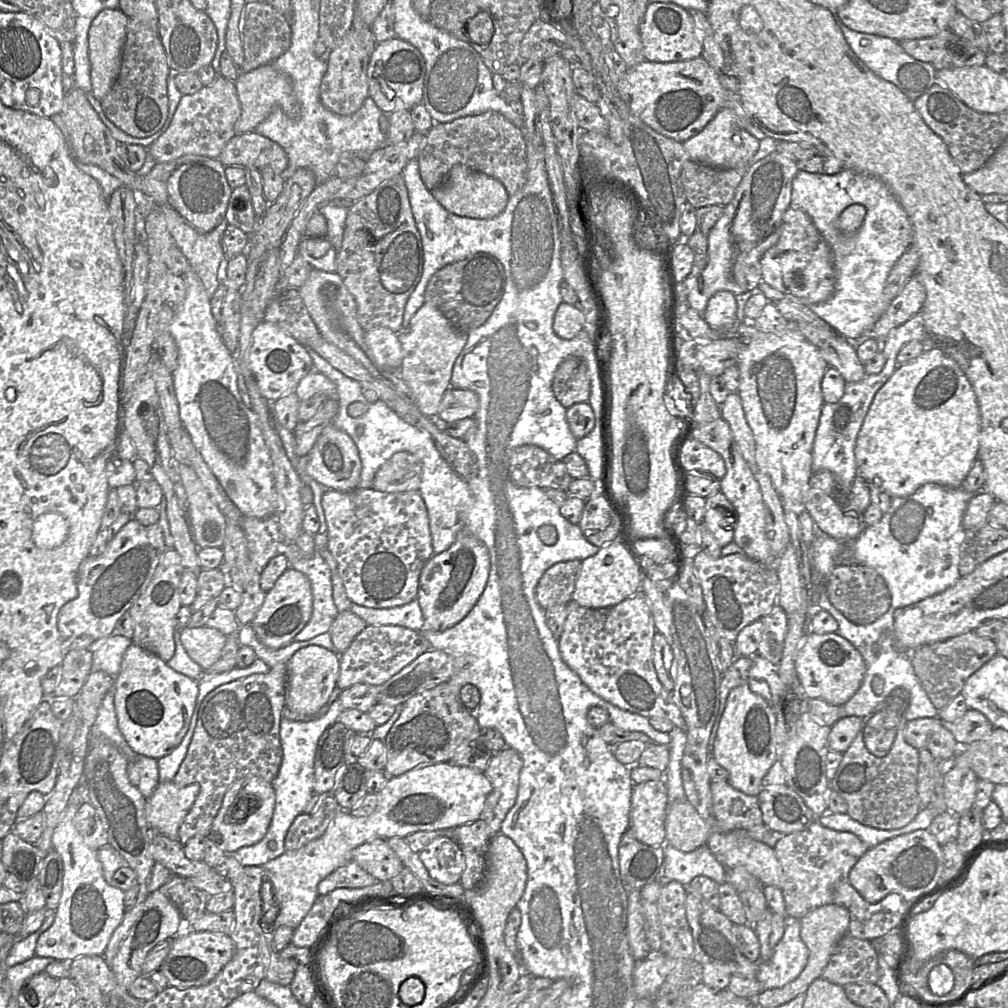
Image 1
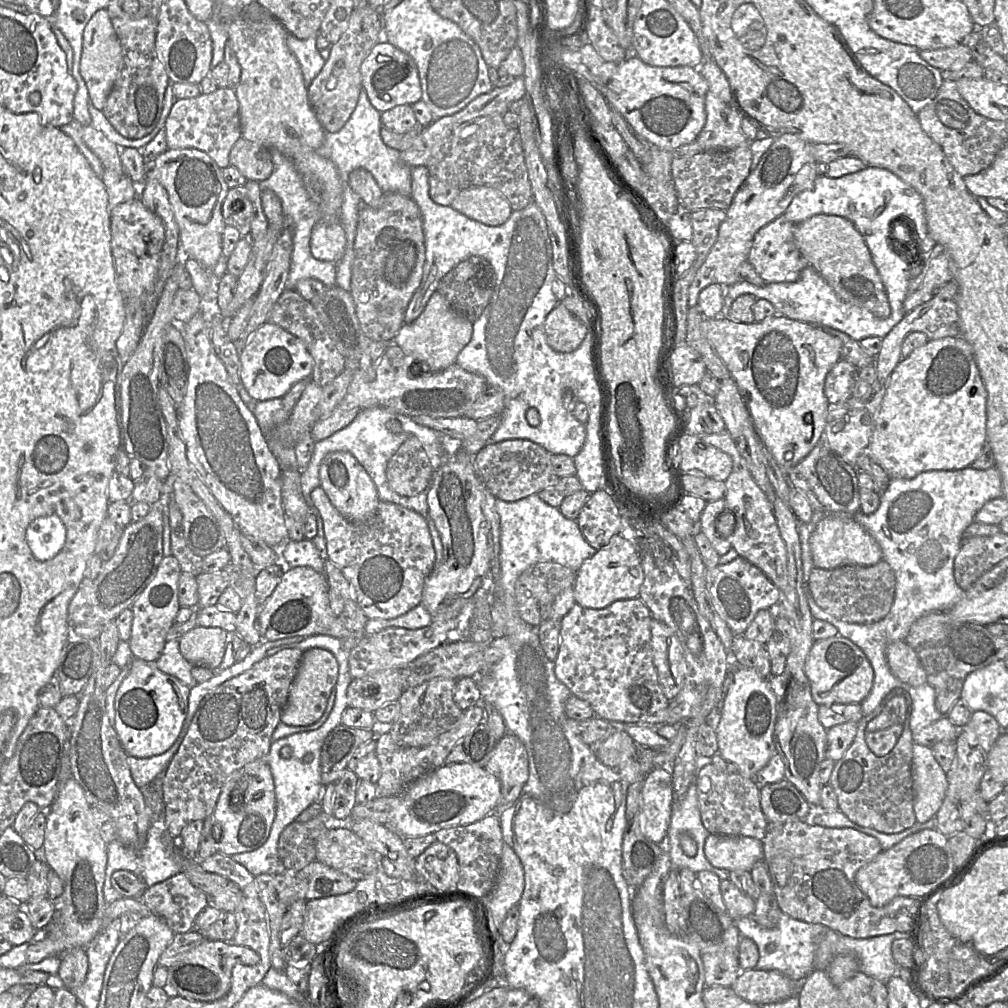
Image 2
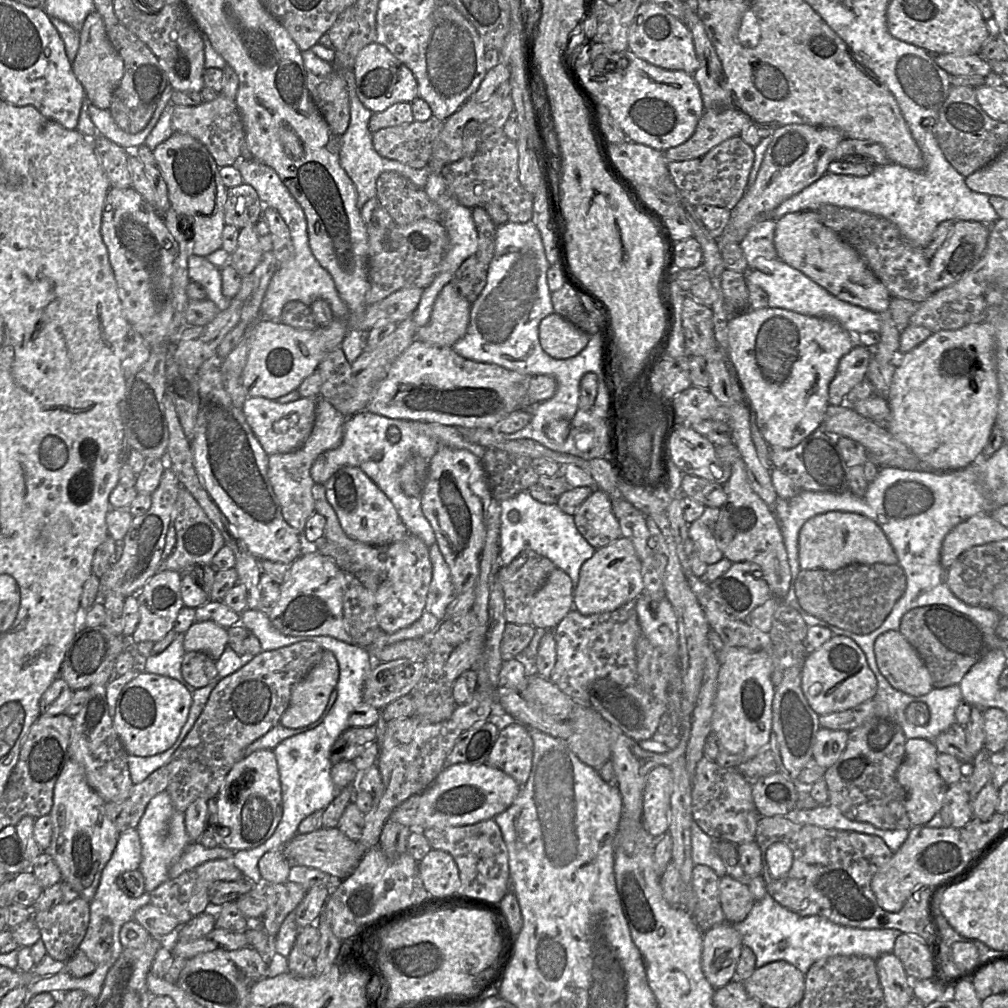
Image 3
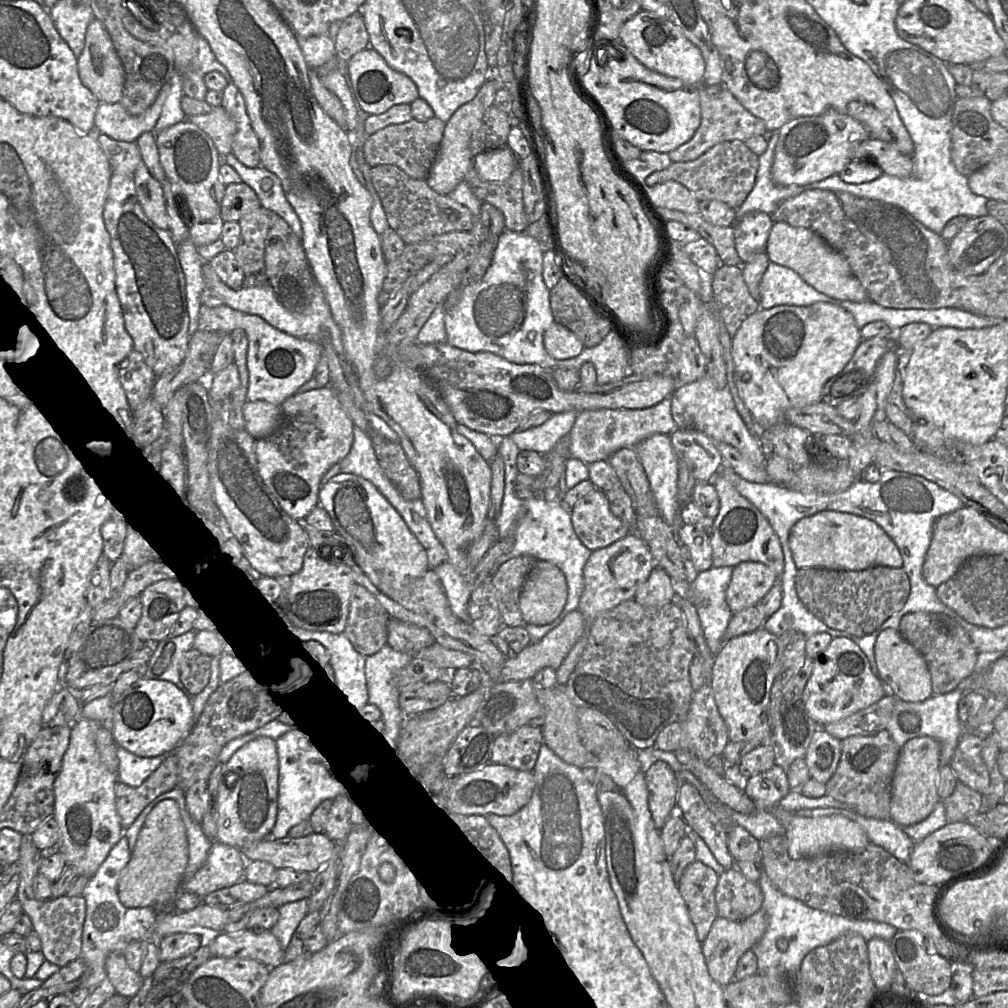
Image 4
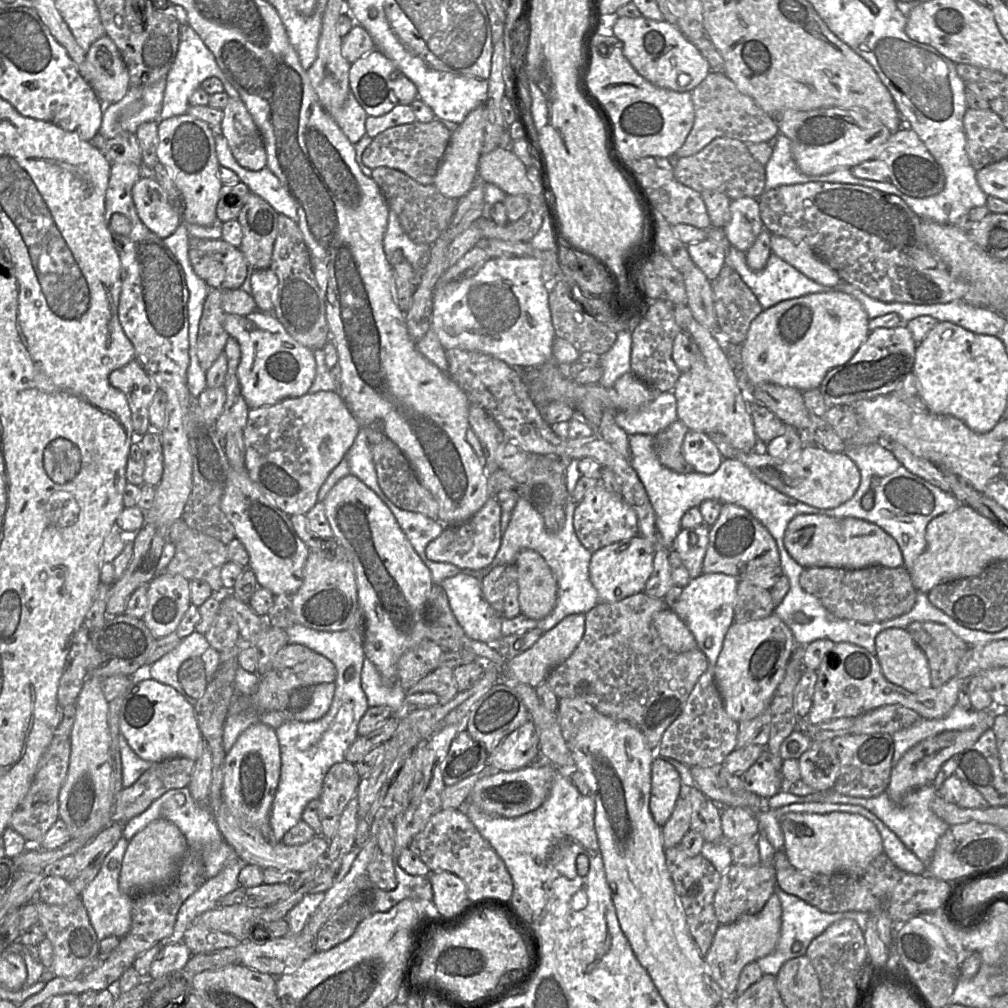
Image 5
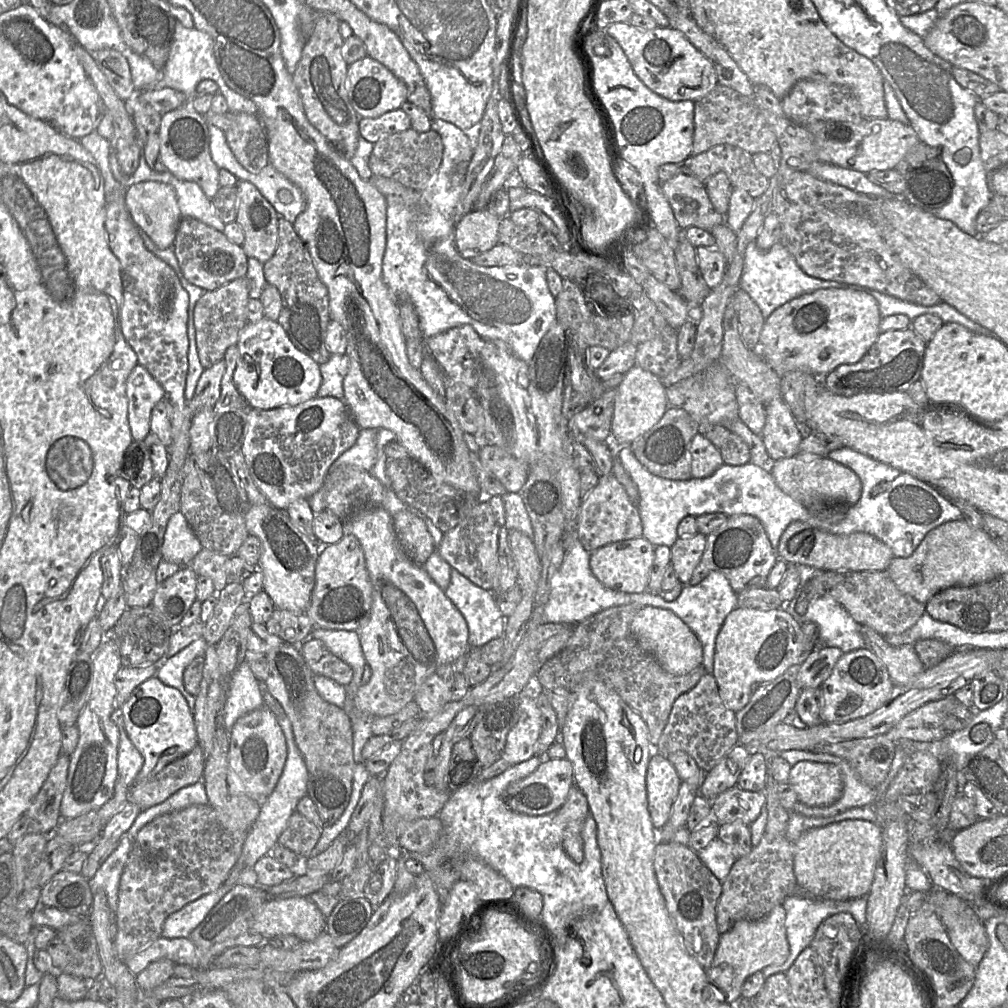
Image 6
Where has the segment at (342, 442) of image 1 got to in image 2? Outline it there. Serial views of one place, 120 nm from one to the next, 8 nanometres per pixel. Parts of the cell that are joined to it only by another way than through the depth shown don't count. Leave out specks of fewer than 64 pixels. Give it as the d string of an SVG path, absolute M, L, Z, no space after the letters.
M328 453L320 464L319 478L320 486L331 503L346 519L355 524L365 524L374 517L380 502L378 491L366 470L351 453Z

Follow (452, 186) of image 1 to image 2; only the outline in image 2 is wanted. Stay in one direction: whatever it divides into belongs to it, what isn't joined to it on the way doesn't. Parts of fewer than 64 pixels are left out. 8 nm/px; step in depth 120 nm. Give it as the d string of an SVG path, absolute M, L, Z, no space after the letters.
M476 186L462 191L451 207L488 226L500 226L512 214L511 205L503 194L487 186Z

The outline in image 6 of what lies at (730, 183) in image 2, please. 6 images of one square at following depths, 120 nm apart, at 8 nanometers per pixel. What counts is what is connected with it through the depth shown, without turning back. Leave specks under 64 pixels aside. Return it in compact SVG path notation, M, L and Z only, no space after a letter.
M720 144L683 162L701 182L705 182L718 172L724 172L732 188L747 191L754 199L759 198L769 187L769 179L755 167L752 154L728 144Z

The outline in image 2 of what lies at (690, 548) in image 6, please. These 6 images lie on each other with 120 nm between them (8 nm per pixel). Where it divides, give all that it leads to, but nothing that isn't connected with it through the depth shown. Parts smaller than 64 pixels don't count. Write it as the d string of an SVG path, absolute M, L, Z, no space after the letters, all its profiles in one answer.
M719 499L707 502L698 529L705 534L719 556L725 555L731 547L731 537L735 530L735 514L726 501Z

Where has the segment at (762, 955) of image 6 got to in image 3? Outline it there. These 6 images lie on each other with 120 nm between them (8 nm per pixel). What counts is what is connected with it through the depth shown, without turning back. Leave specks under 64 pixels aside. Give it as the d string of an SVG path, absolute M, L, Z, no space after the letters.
M723 922L703 933L702 970L712 987L739 981L736 967L742 947L741 935L731 923Z

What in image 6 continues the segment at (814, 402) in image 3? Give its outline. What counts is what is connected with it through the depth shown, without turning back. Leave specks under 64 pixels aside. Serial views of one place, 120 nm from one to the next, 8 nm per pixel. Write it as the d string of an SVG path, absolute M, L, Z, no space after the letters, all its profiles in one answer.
M818 289L790 300L765 319L757 353L779 375L803 371L823 378L840 365L860 361L881 334L883 319L877 300L865 290Z

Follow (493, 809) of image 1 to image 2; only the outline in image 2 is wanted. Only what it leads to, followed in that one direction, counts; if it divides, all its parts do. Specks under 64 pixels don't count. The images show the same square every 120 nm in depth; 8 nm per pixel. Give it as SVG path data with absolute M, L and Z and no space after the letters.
M511 733L500 738L485 768L500 782L501 798L496 813L514 803L529 777L529 758L524 744Z

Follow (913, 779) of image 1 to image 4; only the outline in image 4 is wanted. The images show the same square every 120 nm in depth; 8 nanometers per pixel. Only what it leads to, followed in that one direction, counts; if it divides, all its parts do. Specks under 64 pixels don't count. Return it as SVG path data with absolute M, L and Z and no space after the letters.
M887 729L873 735L855 735L841 740L841 757L833 776L826 785L826 795L850 805L849 810L862 816L888 820L890 819L892 777L899 756L899 747L896 745Z

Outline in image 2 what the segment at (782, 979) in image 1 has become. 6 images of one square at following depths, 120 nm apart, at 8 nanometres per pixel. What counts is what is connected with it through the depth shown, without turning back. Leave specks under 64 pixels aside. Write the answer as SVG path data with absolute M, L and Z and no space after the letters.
M782 913L776 927L767 929L759 925L753 916L734 920L741 937L752 939L758 948L759 959L755 966L758 970L777 970L795 982L802 982L812 971L816 939L826 926L801 921Z

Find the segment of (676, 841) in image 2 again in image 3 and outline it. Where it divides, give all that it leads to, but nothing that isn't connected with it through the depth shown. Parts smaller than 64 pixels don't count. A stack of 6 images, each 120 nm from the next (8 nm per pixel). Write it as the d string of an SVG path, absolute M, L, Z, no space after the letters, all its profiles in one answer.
M692 819L691 823L691 857L694 865L706 865L721 878L727 872L724 863L715 849L715 840L706 834Z

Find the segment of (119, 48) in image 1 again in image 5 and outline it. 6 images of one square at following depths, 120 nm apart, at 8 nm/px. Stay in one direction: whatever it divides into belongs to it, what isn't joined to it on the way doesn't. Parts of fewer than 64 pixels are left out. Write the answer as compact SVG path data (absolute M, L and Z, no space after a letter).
M104 35L86 52L86 62L92 67L89 83L104 105L122 100L130 88L128 69L114 42Z

